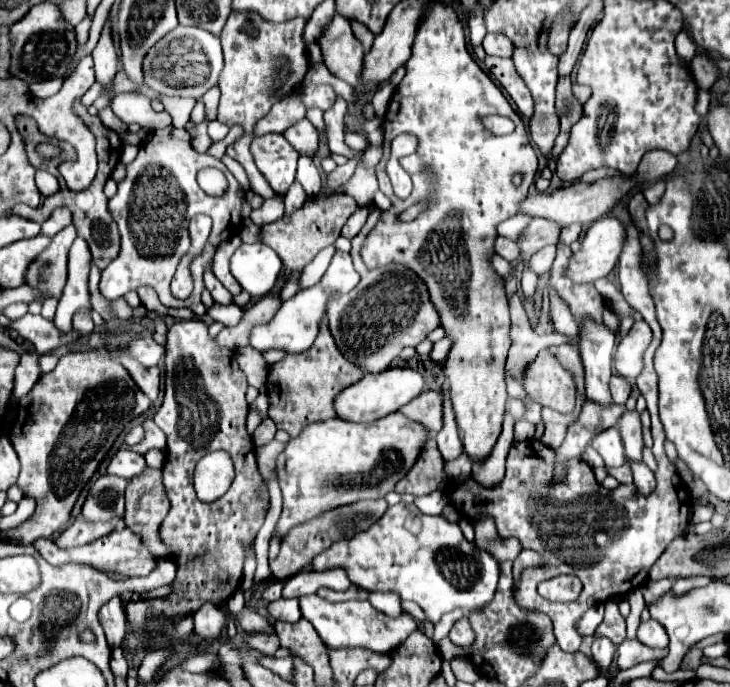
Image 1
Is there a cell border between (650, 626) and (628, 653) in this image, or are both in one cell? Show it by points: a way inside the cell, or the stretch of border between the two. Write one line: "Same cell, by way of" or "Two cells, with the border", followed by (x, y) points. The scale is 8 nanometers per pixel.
Two cells, with the border (636, 638), (641, 643), (647, 645), (647, 647), (659, 649), (668, 648)

